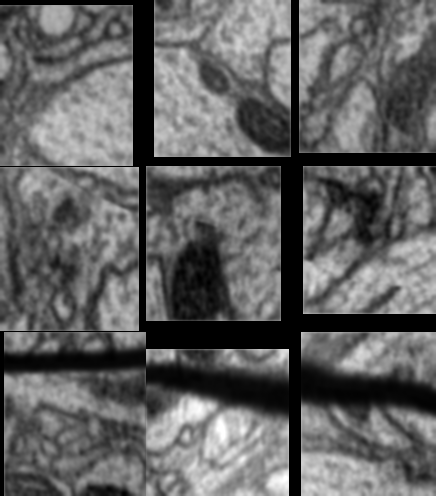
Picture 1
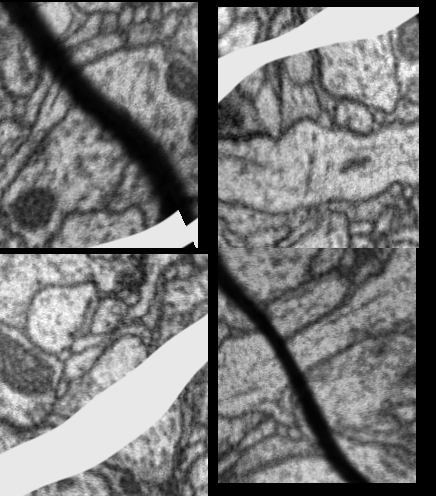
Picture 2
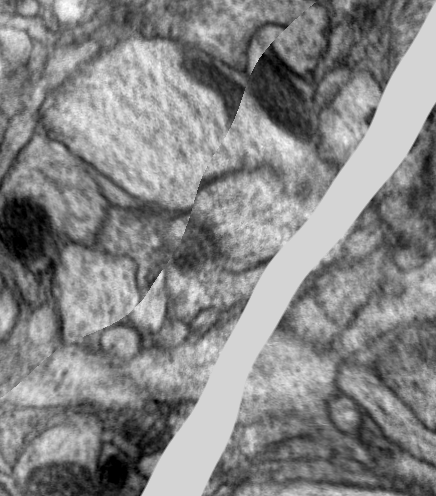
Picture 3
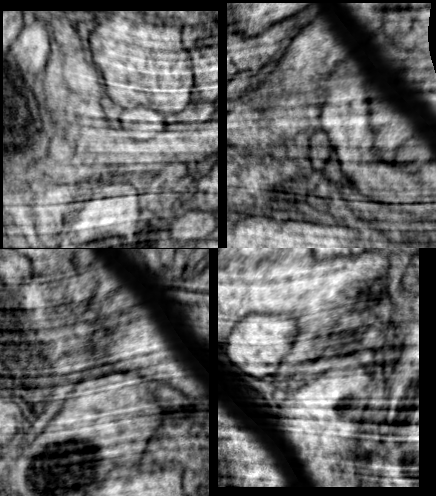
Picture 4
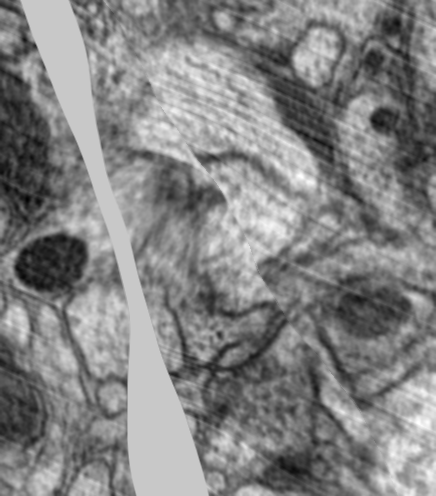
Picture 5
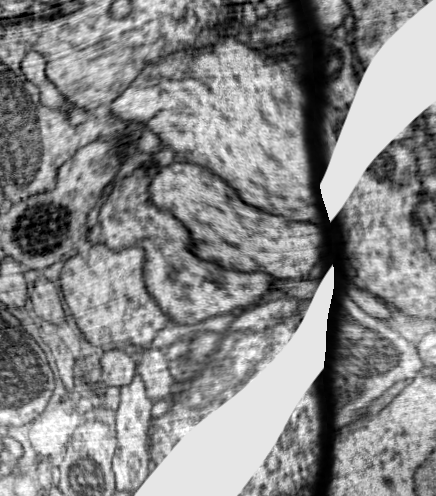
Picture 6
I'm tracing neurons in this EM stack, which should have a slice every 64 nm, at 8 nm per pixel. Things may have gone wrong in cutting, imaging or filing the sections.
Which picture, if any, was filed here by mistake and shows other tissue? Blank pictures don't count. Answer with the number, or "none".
none

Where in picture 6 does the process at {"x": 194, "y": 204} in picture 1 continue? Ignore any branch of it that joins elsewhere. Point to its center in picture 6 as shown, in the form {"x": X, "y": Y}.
{"x": 245, "y": 238}

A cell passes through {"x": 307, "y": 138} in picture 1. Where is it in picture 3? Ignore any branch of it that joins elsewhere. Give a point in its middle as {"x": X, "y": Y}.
{"x": 334, "y": 80}

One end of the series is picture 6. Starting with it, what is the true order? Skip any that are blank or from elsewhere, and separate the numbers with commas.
6, 5, 4, 3, 2, 1

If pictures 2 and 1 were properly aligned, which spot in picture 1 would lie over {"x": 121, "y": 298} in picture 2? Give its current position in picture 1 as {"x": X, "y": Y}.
{"x": 356, "y": 43}

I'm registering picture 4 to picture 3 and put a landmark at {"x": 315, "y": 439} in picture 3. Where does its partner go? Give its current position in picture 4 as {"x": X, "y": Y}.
{"x": 298, "y": 178}

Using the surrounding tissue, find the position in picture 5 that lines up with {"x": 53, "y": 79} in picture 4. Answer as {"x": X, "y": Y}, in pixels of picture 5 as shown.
{"x": 39, "y": 358}

